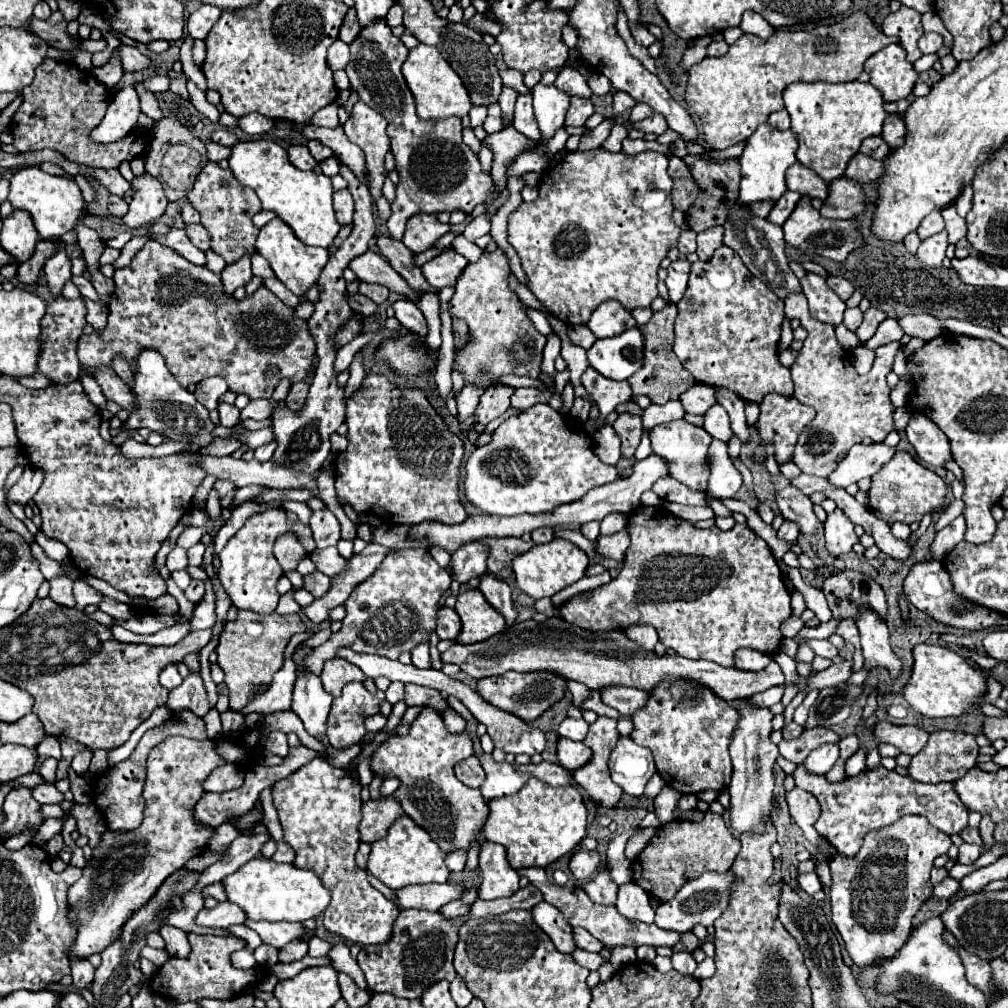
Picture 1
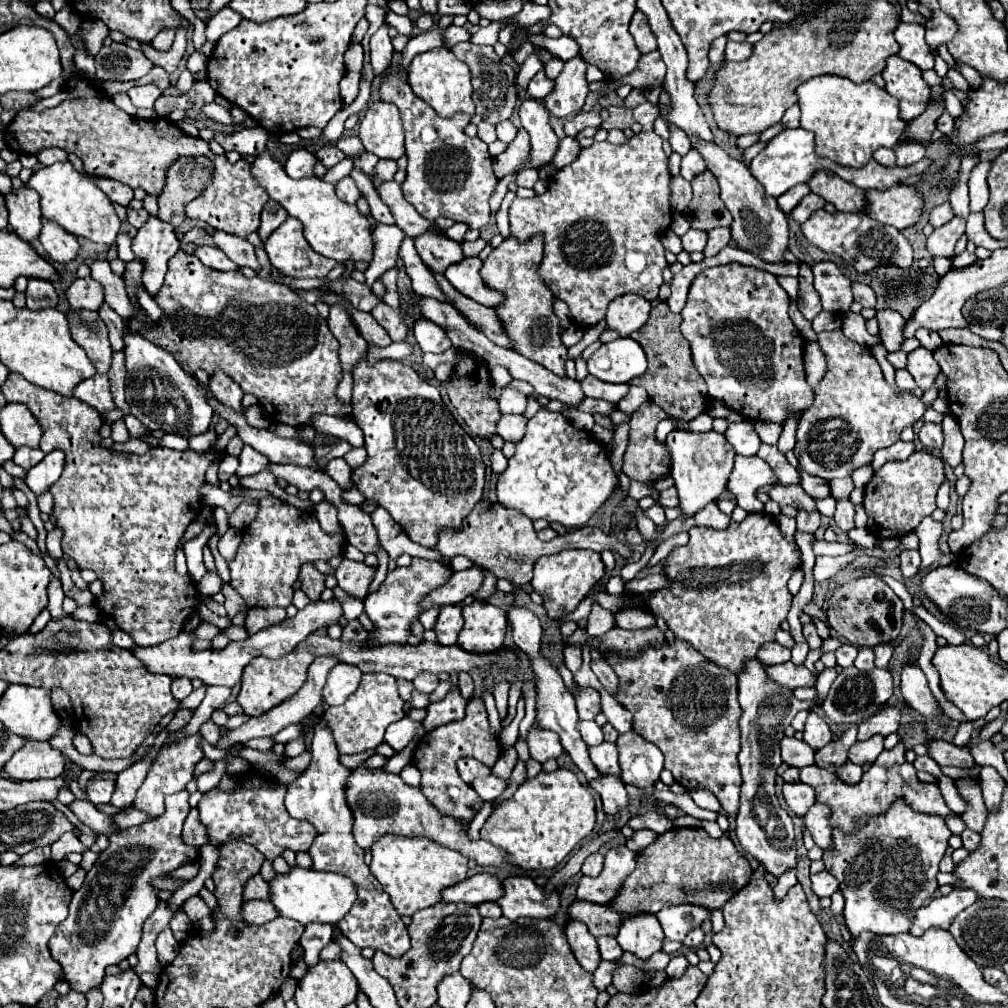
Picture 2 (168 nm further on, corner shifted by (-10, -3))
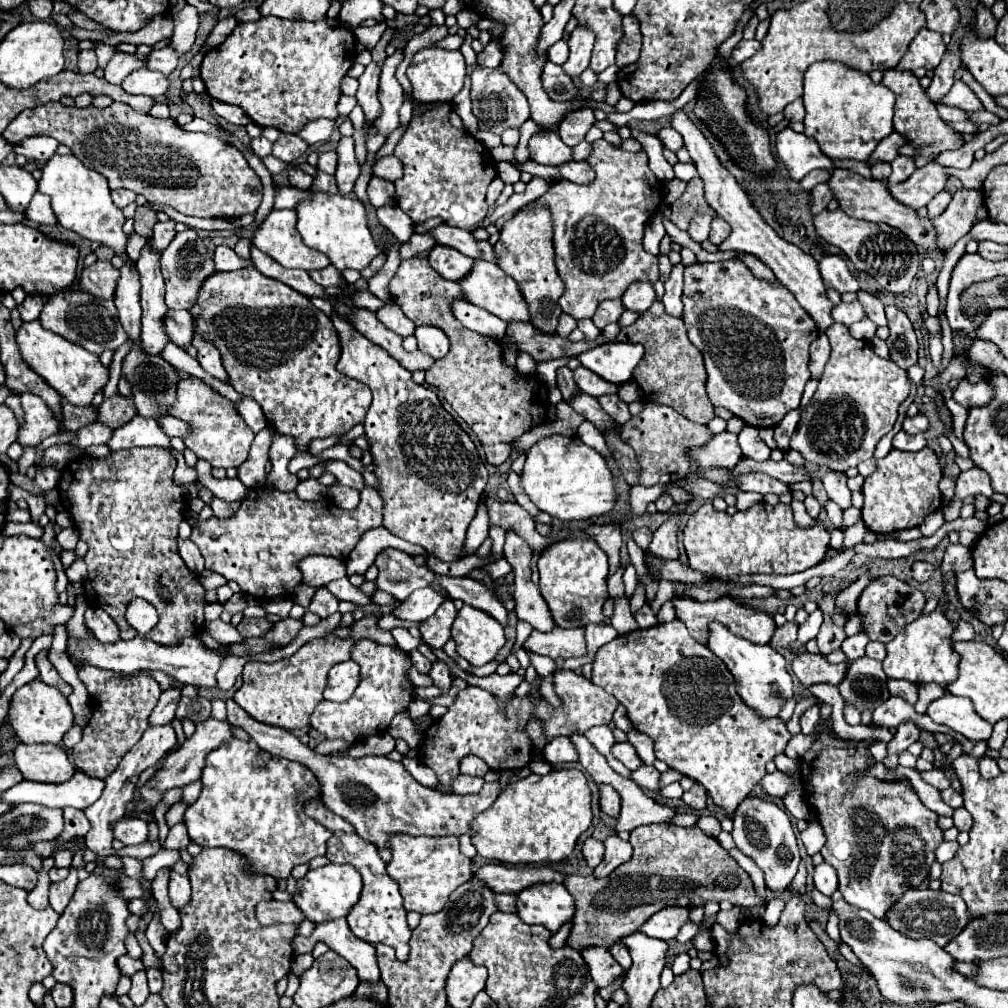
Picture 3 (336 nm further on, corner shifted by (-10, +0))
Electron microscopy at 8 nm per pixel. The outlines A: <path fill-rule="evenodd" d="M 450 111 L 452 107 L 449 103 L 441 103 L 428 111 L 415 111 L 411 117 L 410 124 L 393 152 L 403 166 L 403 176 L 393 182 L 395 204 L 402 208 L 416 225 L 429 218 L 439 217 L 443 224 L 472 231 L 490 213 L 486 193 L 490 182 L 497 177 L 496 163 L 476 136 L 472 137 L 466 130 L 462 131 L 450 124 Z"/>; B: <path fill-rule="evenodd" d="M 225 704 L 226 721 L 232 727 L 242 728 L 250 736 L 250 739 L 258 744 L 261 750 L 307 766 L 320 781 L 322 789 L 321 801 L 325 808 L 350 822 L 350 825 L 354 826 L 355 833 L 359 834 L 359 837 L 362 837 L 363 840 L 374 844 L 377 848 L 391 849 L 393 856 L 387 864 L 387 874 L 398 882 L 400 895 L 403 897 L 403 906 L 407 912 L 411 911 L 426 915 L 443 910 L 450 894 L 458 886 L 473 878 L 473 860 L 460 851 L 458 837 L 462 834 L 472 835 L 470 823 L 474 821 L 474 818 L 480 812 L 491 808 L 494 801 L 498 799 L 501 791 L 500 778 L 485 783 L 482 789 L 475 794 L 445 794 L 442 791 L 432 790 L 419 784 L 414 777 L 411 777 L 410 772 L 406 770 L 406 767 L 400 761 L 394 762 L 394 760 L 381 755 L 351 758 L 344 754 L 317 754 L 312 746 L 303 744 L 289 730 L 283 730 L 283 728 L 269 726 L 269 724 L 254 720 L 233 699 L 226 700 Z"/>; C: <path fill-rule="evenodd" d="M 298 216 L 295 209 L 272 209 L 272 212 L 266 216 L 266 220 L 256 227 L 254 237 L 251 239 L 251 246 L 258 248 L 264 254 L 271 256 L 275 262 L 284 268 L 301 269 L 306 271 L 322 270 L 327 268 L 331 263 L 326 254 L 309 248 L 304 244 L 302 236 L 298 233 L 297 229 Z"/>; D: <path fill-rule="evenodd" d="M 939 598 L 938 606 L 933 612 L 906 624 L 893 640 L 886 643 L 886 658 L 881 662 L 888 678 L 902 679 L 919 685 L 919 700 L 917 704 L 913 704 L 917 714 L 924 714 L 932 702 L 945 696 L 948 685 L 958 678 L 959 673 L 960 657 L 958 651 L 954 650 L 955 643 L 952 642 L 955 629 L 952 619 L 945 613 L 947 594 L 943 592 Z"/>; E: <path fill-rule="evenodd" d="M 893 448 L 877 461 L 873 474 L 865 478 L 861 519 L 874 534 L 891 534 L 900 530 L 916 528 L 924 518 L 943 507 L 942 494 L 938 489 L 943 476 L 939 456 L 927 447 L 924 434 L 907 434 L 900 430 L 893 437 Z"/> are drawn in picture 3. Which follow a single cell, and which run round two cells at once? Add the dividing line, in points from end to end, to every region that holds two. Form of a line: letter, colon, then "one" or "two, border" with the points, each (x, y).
A: one
B: two, border (457, 837), (454, 835), (413, 836), (406, 833), (398, 833), (390, 839), (389, 847)
C: one
D: two, border (919, 685), (934, 681), (946, 689)
E: two, border (893, 447), (906, 451), (918, 451), (922, 447), (926, 447)

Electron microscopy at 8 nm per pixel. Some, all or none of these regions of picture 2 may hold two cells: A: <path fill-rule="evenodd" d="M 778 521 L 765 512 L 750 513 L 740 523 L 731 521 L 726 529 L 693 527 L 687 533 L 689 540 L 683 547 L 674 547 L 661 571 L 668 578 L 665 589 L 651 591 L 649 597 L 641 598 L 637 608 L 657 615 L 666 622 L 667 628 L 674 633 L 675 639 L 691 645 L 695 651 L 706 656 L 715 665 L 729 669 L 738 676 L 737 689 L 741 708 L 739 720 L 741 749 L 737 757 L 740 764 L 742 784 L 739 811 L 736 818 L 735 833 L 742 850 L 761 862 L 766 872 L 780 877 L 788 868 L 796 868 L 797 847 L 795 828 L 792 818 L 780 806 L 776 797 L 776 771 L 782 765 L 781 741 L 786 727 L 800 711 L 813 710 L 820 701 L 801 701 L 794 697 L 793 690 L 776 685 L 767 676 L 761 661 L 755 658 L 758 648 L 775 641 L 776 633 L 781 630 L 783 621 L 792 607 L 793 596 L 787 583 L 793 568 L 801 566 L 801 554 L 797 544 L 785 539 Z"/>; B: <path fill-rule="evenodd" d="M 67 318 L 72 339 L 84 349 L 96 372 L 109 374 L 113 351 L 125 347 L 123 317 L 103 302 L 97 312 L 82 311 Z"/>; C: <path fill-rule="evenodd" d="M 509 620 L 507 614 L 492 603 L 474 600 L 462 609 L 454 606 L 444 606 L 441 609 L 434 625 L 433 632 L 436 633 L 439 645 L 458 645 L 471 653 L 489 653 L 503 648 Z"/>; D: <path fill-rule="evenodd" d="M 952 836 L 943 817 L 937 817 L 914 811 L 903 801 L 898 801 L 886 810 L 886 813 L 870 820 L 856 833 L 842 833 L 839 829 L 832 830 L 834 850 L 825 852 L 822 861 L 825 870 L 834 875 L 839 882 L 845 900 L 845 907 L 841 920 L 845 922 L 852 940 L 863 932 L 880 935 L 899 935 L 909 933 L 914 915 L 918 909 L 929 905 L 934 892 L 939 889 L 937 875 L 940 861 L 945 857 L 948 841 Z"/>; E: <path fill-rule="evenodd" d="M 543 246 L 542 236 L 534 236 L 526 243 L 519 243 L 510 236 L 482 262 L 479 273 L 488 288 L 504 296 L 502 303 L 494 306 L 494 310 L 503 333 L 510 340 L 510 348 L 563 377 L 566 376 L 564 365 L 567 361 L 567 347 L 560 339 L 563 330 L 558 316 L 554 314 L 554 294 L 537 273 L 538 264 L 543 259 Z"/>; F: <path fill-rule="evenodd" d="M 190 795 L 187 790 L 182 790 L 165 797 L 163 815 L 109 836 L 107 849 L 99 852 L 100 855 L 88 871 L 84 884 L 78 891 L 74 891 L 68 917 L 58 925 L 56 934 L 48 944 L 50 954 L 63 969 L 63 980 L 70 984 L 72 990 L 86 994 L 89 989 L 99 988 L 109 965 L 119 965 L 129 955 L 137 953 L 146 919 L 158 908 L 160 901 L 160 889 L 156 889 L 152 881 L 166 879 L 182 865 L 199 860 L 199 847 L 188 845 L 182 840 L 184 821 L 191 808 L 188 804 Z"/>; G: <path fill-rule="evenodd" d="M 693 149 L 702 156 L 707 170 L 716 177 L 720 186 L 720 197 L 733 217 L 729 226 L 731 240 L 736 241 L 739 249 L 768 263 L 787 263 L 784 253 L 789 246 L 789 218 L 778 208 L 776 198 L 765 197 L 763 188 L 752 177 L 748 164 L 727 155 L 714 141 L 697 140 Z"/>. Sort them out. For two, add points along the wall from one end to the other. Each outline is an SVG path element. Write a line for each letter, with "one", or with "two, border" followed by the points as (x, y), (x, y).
A: two, border (754, 658), (750, 658), (737, 674)
B: two, border (97, 311), (98, 316), (105, 324), (108, 339), (113, 350)
C: two, border (461, 609), (463, 624), (457, 636), (457, 643)
D: one
E: one
F: one
G: one

